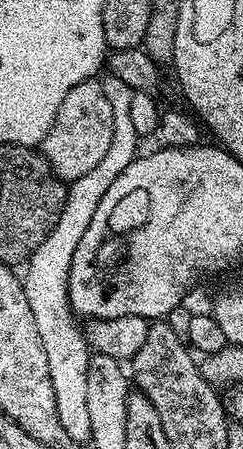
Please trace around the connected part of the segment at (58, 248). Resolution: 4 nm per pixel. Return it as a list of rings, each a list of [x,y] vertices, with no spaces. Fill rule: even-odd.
[[[112,77],[108,81],[103,84],[103,88],[111,105],[111,143],[107,148],[106,155],[91,168],[90,172],[77,177],[73,183],[68,185],[64,208],[61,210],[55,228],[49,233],[47,240],[43,240],[43,244],[39,244],[39,248],[35,248],[35,252],[27,260],[23,281],[27,304],[31,304],[31,310],[45,310],[45,298],[37,298],[37,294],[49,294],[49,306],[53,306],[53,298],[57,298],[57,310],[65,310],[65,305],[69,303],[71,256],[75,256],[75,248],[79,248],[79,240],[83,240],[83,232],[87,232],[87,226],[91,224],[91,218],[95,216],[95,209],[99,208],[99,200],[103,198],[103,193],[107,192],[111,184],[118,178],[119,173],[123,172],[124,168],[127,168],[138,155],[139,137],[132,125],[132,119],[130,119],[134,91],[118,78]]]

